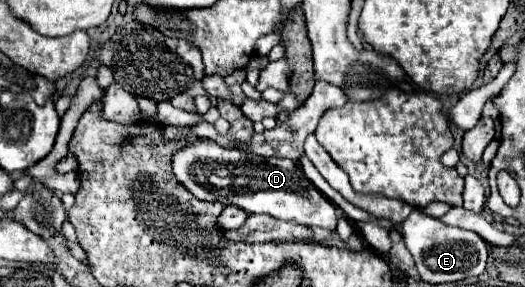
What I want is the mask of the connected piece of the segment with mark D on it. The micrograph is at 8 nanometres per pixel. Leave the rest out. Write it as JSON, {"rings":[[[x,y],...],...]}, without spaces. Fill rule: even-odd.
{"rings":[[[196,139],[172,155],[172,173],[196,199],[236,205],[248,213],[266,213],[282,221],[318,225],[328,231],[336,229],[336,207],[314,187],[312,181],[306,179],[302,167],[290,159],[260,157],[236,149],[224,149],[208,139]]]}

